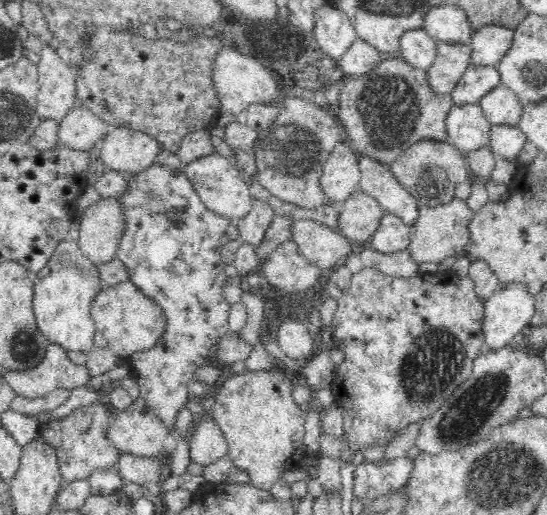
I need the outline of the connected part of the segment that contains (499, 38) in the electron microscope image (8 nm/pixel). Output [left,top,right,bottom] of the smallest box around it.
[468,25,513,67]

